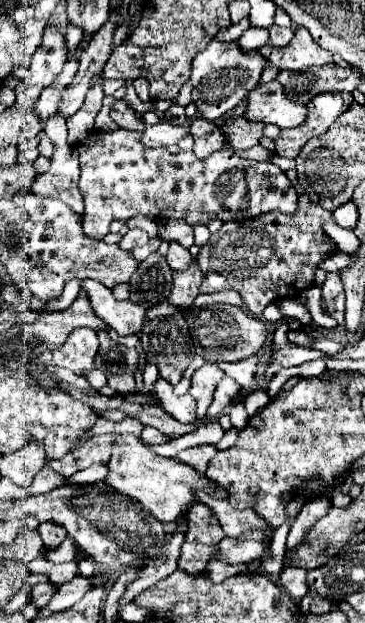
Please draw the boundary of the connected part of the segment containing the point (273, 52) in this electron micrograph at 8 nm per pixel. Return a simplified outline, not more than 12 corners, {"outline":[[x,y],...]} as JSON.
{"outline":[[304,27],[286,47],[266,43],[260,53],[278,69],[332,63]]}

